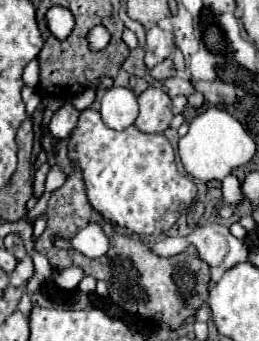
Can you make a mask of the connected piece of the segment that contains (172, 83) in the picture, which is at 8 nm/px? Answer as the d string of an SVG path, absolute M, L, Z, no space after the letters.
M178 76L166 78L166 80L162 80L160 84L162 84L162 88L168 92L170 98L174 98L174 96L178 96L178 94L190 96L190 94L194 92L194 86L190 84L190 80L186 80L186 78L182 80L182 78L178 78Z

